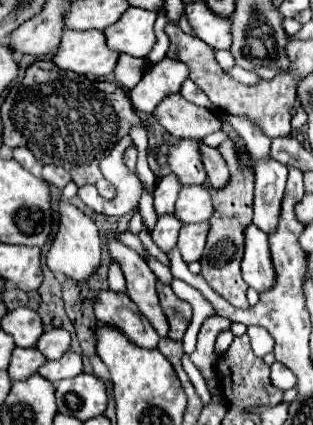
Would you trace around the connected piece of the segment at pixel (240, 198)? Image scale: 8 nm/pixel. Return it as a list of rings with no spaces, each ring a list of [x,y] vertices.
[[[225,141],[217,147],[217,151],[223,155],[227,167],[229,167],[229,183],[219,189],[219,193],[211,193],[213,199],[213,215],[209,219],[209,235],[207,235],[207,247],[201,259],[203,277],[209,281],[209,287],[219,293],[225,301],[229,301],[233,307],[247,309],[247,285],[241,277],[241,257],[243,257],[243,229],[251,221],[251,209],[253,209],[253,173],[249,169],[241,169],[239,161],[235,157],[233,141]]]

